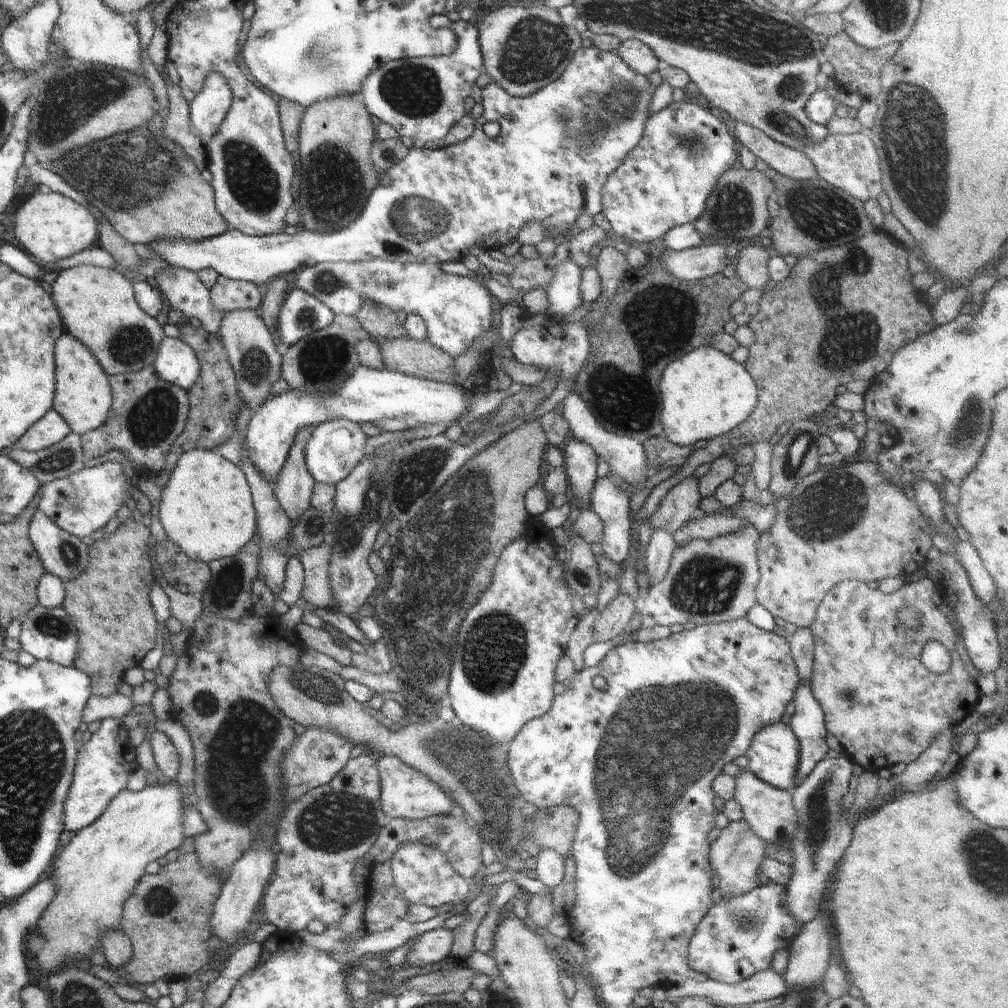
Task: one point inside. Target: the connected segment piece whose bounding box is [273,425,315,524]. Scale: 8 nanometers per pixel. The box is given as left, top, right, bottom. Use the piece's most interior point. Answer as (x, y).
(293, 489)

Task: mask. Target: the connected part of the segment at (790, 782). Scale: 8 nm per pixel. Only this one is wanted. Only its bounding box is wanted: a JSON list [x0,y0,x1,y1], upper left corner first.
[746,721,799,792]

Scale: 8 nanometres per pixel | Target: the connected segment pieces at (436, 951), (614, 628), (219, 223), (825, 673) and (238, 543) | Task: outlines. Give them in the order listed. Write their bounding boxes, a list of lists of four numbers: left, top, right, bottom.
[[407,927,454,966],[593,593,639,642],[44,121,227,246],[809,576,980,774],[155,449,257,563]]

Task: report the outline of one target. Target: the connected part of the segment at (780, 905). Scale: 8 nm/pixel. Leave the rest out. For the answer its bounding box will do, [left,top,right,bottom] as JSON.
[689,881,804,985]

